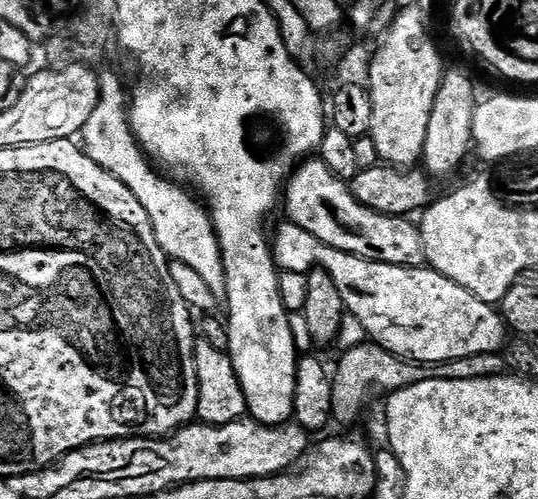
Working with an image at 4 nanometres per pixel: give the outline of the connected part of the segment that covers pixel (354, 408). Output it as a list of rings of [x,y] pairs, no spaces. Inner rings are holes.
[[[366,342],[346,348],[340,353],[341,361],[337,364],[337,372],[332,373],[333,393],[331,394],[332,423],[353,424],[361,416],[369,395],[378,388],[384,394],[392,394],[400,388],[418,384],[424,380],[470,380],[471,378],[485,378],[500,376],[506,371],[504,355],[492,352],[479,354],[469,358],[455,358],[442,364],[415,364],[412,360],[405,360],[394,352],[379,347],[378,344]],[[505,359],[505,360],[504,360]]]

